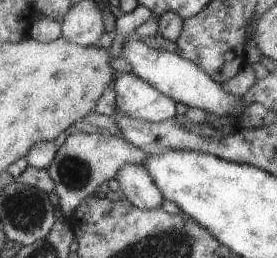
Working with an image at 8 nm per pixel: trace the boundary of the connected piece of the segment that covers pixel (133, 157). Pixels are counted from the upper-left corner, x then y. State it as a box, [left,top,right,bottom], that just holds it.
[46,132,149,218]

